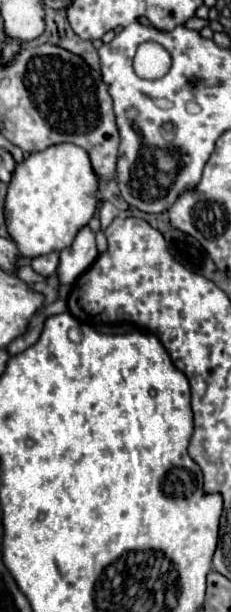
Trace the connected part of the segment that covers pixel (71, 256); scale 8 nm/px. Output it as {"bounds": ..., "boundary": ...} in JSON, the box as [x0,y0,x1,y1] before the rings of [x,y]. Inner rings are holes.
{"bounds":[58,225,98,285],"boundary":[[[86,225],[78,231],[74,243],[68,249],[60,251],[60,267],[58,267],[58,277],[60,283],[70,285],[74,283],[98,257],[96,249],[96,239],[92,229]]]}

